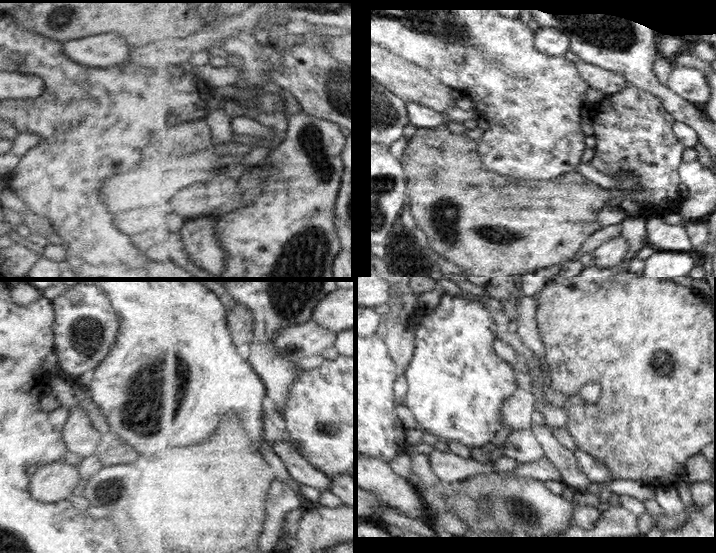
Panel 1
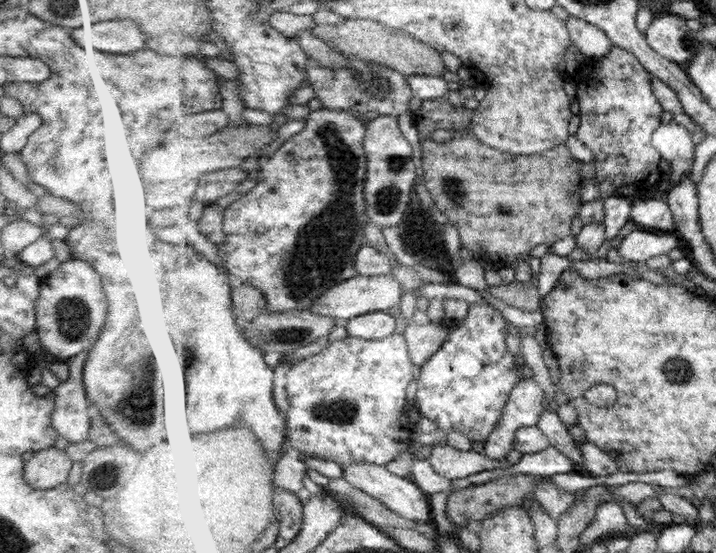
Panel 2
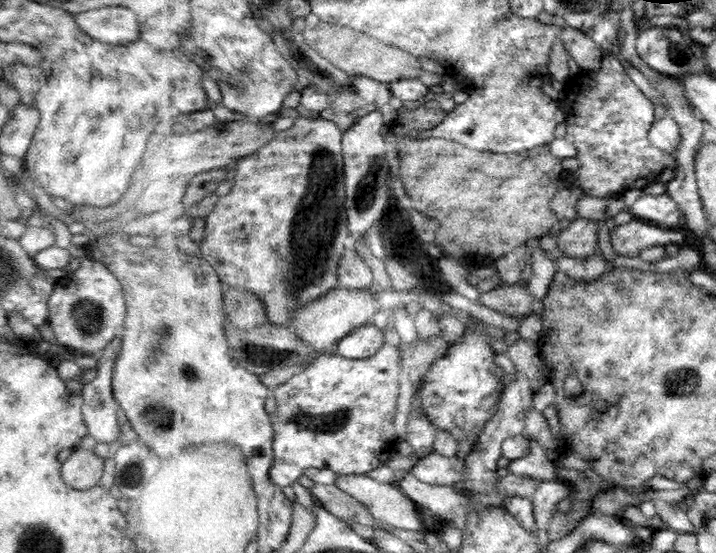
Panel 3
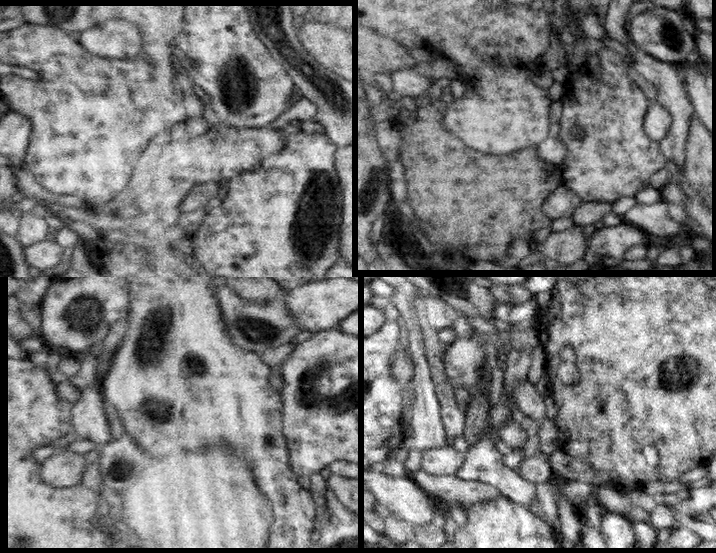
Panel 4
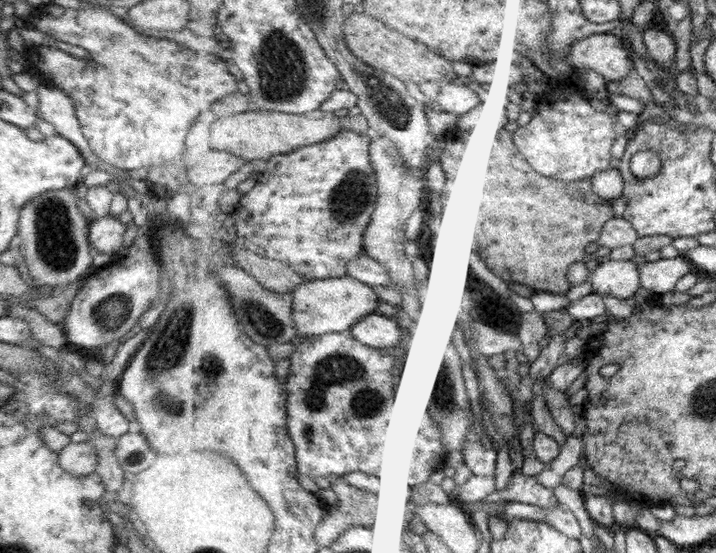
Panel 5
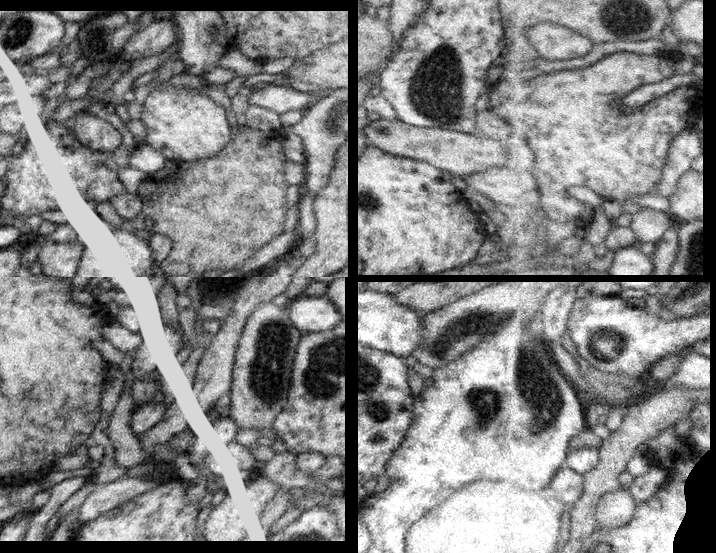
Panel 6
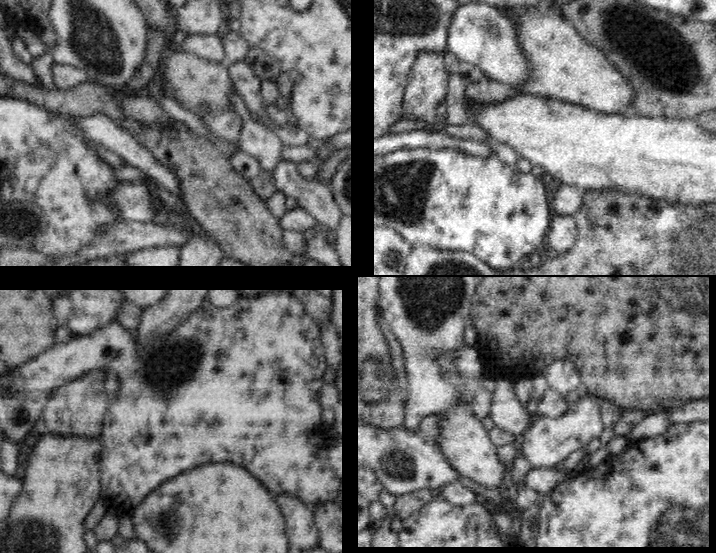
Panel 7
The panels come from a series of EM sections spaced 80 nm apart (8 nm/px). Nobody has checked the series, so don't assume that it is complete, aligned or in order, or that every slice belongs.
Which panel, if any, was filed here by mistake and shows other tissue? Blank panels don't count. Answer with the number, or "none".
7

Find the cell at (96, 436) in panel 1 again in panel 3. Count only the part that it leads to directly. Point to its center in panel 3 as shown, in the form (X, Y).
(99, 415)

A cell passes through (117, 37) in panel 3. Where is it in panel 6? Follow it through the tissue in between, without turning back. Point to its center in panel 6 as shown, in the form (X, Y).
(550, 43)

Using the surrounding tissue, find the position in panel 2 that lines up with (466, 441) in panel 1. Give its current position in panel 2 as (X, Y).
(472, 437)

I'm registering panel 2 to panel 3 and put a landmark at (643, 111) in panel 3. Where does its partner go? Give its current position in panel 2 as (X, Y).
(650, 107)

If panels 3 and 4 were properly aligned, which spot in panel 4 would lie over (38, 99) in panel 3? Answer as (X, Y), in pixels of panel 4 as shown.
(36, 112)

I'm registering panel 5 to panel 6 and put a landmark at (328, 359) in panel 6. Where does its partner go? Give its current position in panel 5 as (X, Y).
(355, 372)

